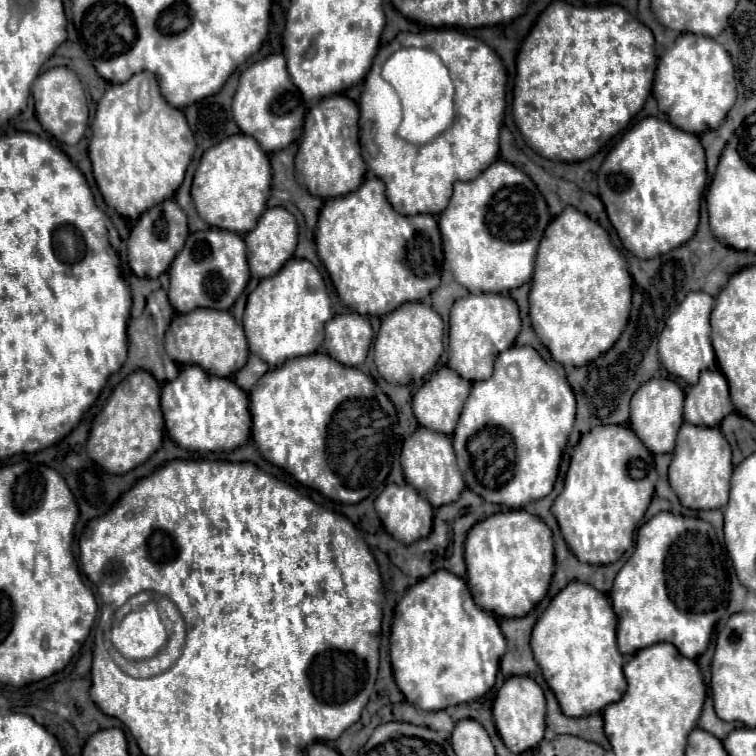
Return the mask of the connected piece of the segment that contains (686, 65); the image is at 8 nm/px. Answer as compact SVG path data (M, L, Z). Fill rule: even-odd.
M682 33L658 61L652 95L658 101L658 109L666 113L670 123L678 129L694 135L716 129L736 101L732 59L726 49L714 39L694 33Z

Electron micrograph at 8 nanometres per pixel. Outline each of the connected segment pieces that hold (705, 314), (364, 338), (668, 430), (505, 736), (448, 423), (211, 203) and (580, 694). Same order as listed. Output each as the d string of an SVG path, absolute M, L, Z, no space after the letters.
M688 293L686 299L678 305L678 309L666 319L666 325L658 337L658 355L662 365L668 369L668 373L684 379L686 383L694 385L698 381L698 375L702 369L714 369L716 357L712 349L712 329L710 329L710 311L712 311L714 299L708 293Z
M360 313L334 315L326 323L324 349L330 357L348 367L358 367L364 363L368 347L372 343L374 331L368 317Z
M652 377L650 381L646 381L636 389L630 401L630 427L652 453L674 451L676 433L682 425L682 401L684 401L684 391L676 381L666 377Z
M526 675L510 677L496 691L494 705L492 705L492 717L496 721L496 729L504 745L512 753L524 753L542 741L544 727L546 727L544 715L546 715L546 699L544 699L542 687L532 677L526 677Z
M440 367L436 373L432 373L432 377L414 393L412 397L412 409L414 409L414 417L418 419L418 423L426 429L444 433L444 435L452 435L454 433L454 425L458 421L458 413L462 411L462 405L470 393L470 381L462 379L460 375L456 375L450 367Z
M238 133L226 137L218 145L204 151L200 165L194 173L192 181L192 201L198 209L198 215L210 225L234 233L248 233L254 229L254 221L266 209L266 201L270 195L270 161L268 155L260 149L254 137Z
M570 581L564 589L560 589L552 597L550 605L546 607L546 611L534 625L530 647L532 647L536 663L542 669L542 675L548 687L554 691L560 703L560 709L570 717L584 717L584 715L600 713L606 705L618 701L626 691L626 681L622 673L624 659L616 645L616 617L614 617L610 599L608 595L596 591L588 583Z

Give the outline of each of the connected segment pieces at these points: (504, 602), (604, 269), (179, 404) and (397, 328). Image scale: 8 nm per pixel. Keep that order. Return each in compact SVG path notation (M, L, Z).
M500 511L476 523L464 543L466 581L474 601L498 617L522 617L546 595L554 571L554 545L548 525L524 511Z
M566 207L556 219L550 221L546 233L542 235L536 253L536 265L528 301L530 301L532 327L542 345L554 357L554 361L558 361L560 365L582 367L598 359L614 345L614 341L618 341L630 315L632 277L628 273L624 257L612 245L608 231L600 227L596 221L592 221L588 215L580 213L578 209Z
M198 365L182 367L174 381L162 385L162 413L168 435L184 449L190 451L232 451L246 443L250 437L249 397L230 377L210 377Z
M412 301L400 305L394 313L384 315L380 331L374 341L374 363L378 373L398 385L408 385L412 381L424 379L438 363L444 347L442 347L442 317L432 309L432 305L422 301Z

